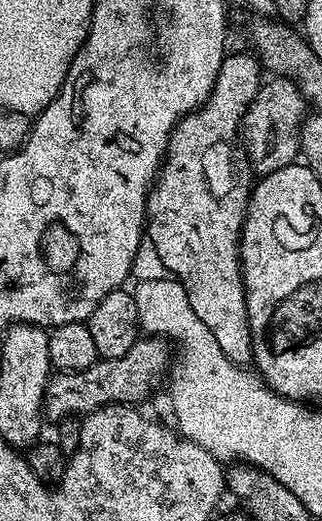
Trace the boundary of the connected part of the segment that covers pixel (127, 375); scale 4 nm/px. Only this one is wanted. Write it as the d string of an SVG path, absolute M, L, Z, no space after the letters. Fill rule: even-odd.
M141 337L123 357L118 359L98 358L97 362L92 363L85 371L57 371L50 374L49 384L45 390L44 414L53 418L53 421L60 421L65 418L84 417L90 415L93 411L105 407L109 403L123 403L126 405L140 404L140 399L145 399L152 393L153 387L162 386L167 372L171 367L171 347L166 340L156 337Z

